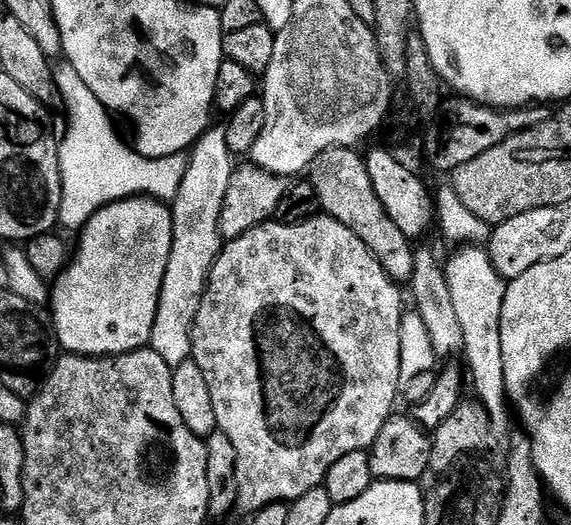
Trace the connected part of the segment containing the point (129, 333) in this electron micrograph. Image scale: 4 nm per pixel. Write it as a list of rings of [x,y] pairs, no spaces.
[[[129,196],[99,209],[80,229],[81,241],[69,267],[57,277],[51,288],[51,315],[57,341],[74,356],[122,356],[138,352],[152,341],[155,314],[173,241],[173,209],[154,196]]]

